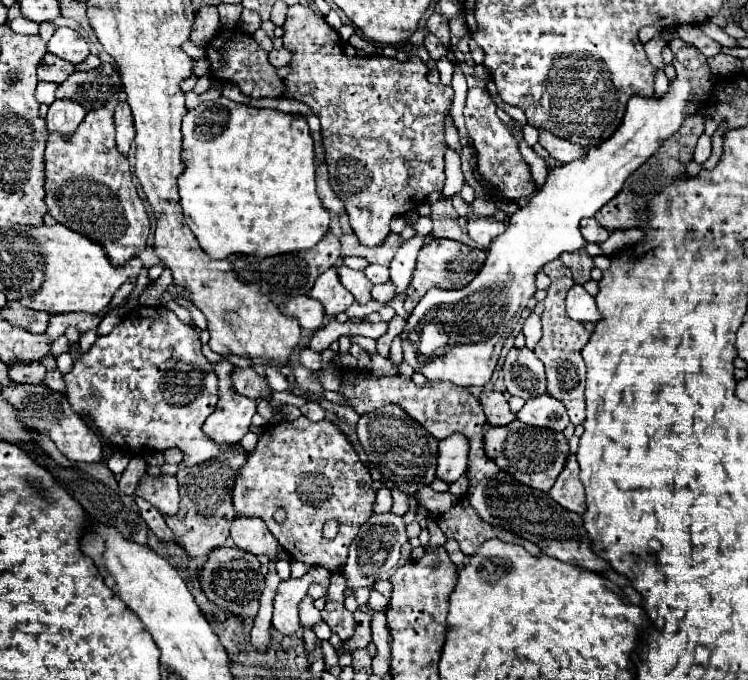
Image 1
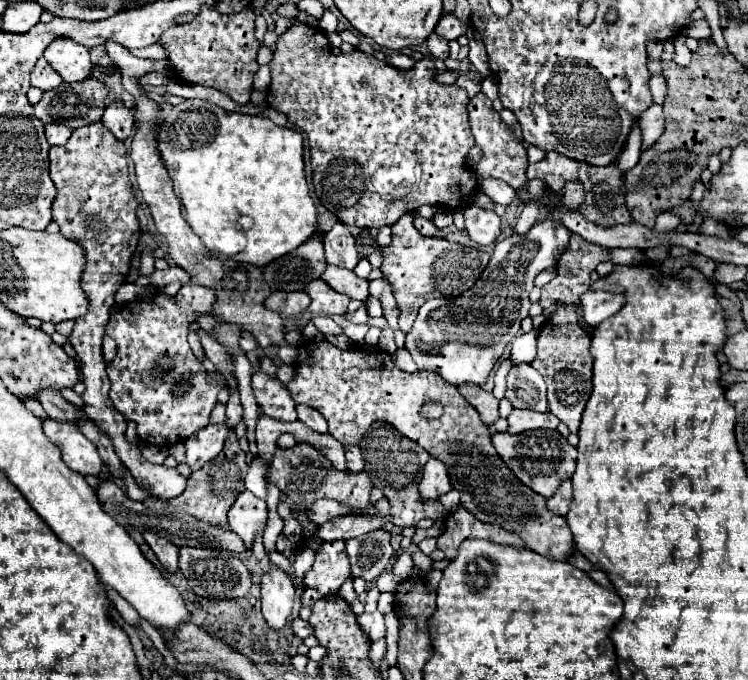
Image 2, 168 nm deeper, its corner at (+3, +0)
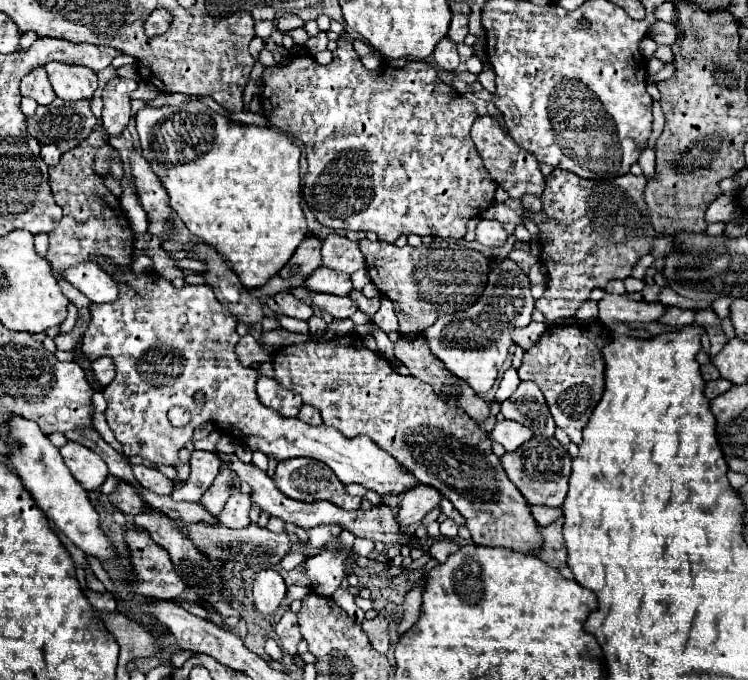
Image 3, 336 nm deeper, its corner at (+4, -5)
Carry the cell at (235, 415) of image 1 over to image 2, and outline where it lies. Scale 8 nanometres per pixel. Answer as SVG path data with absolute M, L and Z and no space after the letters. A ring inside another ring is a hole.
M207 425L205 429L199 429L195 435L191 435L185 441L185 451L187 451L187 465L191 469L201 469L207 461L215 459L225 443L227 437L227 427L221 425Z

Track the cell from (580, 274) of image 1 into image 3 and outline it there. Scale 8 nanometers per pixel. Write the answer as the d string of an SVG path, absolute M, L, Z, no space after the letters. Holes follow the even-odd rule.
M554 168L552 174L546 176L546 188L542 192L542 208L548 214L550 222L540 226L540 242L542 242L542 264L548 272L548 286L544 296L536 302L536 308L544 314L548 322L556 322L560 318L570 318L578 312L578 308L590 298L592 288L604 288L608 280L624 280L630 276L630 268L636 260L650 250L650 242L656 236L650 226L648 210L642 198L642 190L646 186L644 176L624 174L612 180L586 180L572 172Z

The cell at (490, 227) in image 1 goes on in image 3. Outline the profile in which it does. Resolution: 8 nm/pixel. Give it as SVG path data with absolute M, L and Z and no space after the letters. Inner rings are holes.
M482 218L478 228L476 228L476 240L488 248L498 248L506 242L508 234L506 230L502 228L502 224L498 220L488 220L488 218Z

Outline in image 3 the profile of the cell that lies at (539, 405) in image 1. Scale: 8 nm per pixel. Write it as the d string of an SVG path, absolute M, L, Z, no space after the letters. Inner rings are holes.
M504 420L500 424L494 426L492 434L490 434L496 442L500 442L504 446L504 450L516 450L518 446L522 446L526 440L530 440L534 436L534 432L524 426L524 424L518 424L518 422L512 422L512 420Z

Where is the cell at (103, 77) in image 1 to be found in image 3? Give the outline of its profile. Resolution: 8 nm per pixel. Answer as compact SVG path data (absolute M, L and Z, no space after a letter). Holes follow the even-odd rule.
M56 98L48 106L38 106L36 114L28 118L28 134L40 144L58 144L62 152L72 150L78 142L88 138L94 126L92 100L64 102Z

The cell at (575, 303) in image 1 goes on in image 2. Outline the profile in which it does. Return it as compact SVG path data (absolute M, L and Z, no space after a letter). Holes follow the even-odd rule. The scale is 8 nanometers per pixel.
M587 291L581 297L581 309L583 309L583 319L595 327L607 317L615 315L621 307L625 305L625 297L609 291Z

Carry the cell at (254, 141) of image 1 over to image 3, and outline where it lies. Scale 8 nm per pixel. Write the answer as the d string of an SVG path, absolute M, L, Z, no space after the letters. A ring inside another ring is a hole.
M202 102L162 108L146 106L136 114L136 130L142 156L166 188L178 218L194 236L214 246L232 264L246 288L264 286L308 234L300 200L300 148L280 130L226 120Z

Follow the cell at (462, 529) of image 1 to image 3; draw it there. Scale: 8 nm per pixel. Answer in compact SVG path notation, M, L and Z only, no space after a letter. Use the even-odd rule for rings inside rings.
M444 538L444 540L436 540L436 542L430 546L430 554L432 554L432 558L436 558L438 562L446 562L446 558L448 558L452 552L456 552L458 548L460 548L460 544Z

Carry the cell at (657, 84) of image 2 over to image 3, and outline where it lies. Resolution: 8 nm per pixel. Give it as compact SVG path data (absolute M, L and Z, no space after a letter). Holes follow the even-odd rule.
M652 102L652 112L654 112L654 126L650 134L650 146L656 144L656 138L662 134L662 128L664 128L664 112L660 108L660 102Z

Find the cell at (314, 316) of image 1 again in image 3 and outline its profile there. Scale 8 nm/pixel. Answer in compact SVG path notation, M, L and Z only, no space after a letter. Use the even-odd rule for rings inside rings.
M290 292L274 294L274 296L268 298L266 304L270 306L272 312L278 312L278 314L284 314L284 316L290 316L290 318L308 320L312 316L312 306L308 302L294 298Z

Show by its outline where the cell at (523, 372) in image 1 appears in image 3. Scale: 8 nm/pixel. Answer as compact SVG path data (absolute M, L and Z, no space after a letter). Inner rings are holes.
M520 382L512 398L502 402L502 414L508 420L526 424L540 436L554 436L556 424L550 416L548 404L542 396L542 390L534 382Z

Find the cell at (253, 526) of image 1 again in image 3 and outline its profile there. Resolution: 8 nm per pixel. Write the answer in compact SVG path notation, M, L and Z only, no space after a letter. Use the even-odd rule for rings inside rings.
M234 494L228 498L218 520L220 520L220 524L234 528L234 530L246 528L246 526L250 526L250 516L248 516L250 508L252 508L250 494Z

